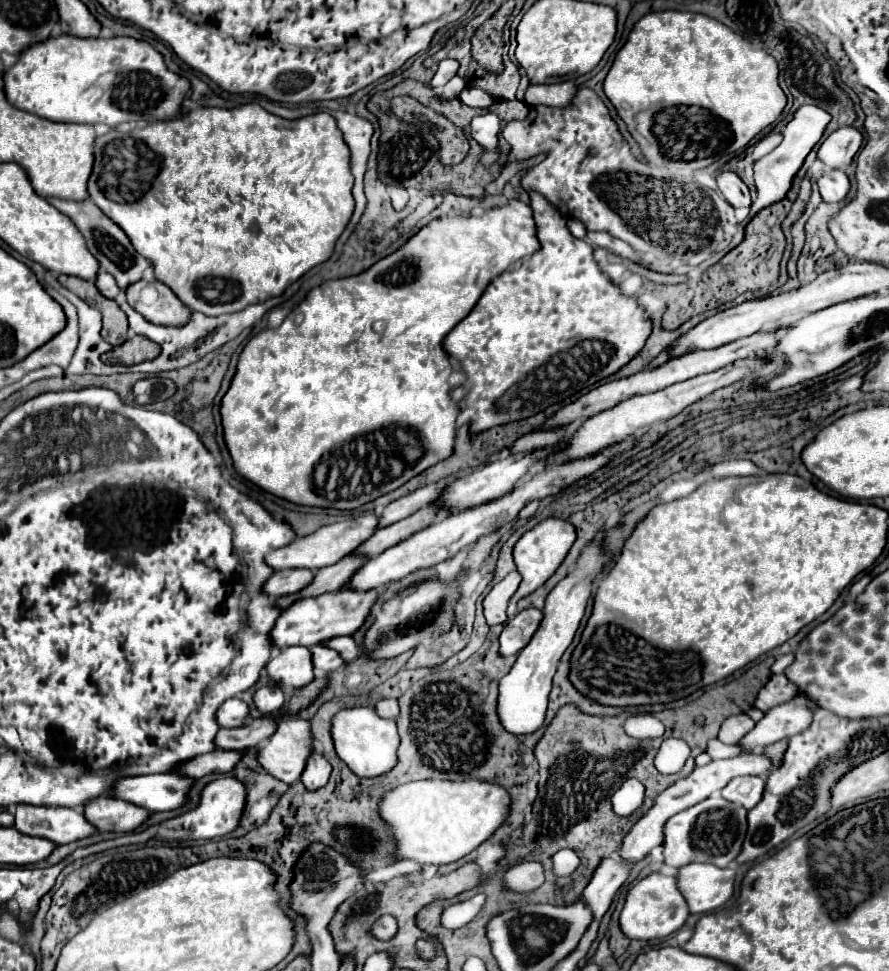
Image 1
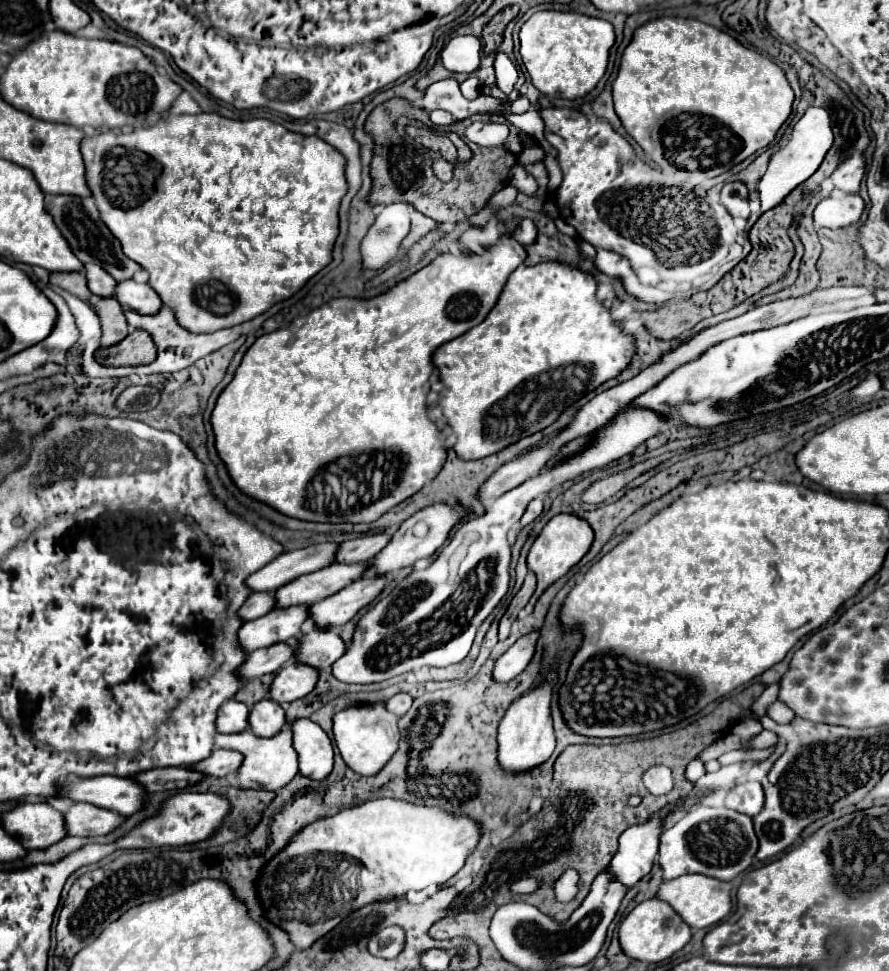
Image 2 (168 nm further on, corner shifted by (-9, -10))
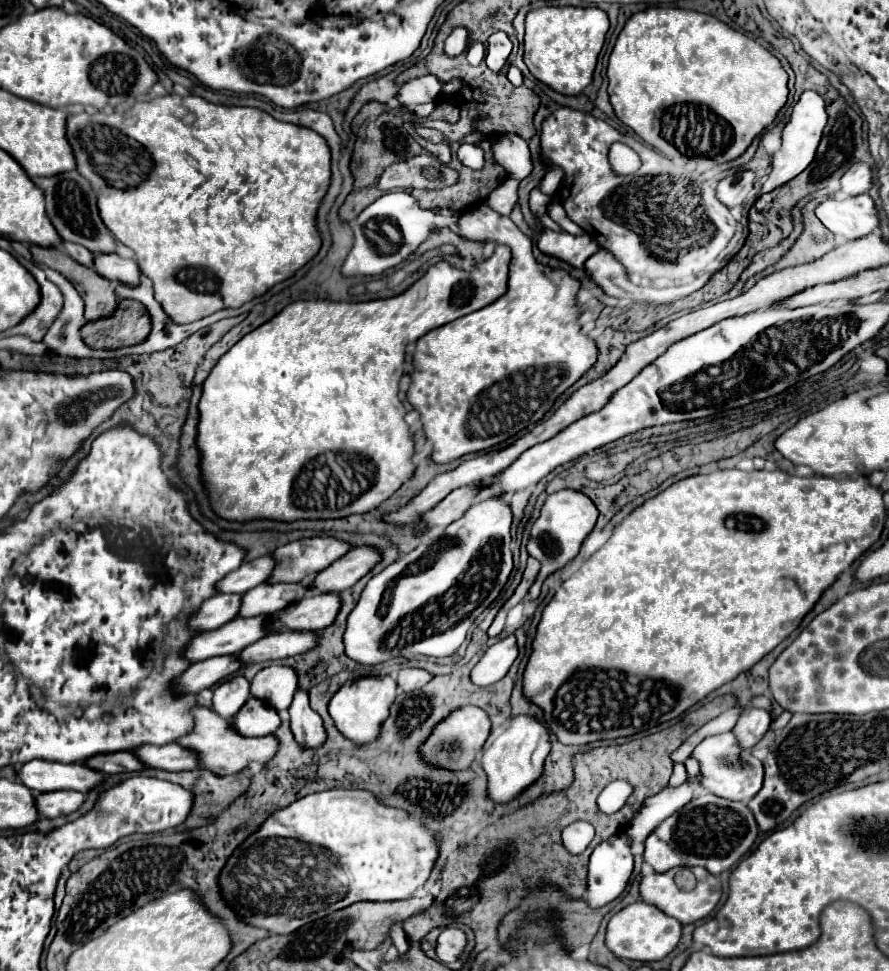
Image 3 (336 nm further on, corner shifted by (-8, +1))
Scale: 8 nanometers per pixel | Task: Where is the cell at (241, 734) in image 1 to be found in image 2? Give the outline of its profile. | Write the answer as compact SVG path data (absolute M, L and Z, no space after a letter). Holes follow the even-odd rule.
M215 750L209 758L201 760L199 764L193 764L189 768L203 772L205 776L227 776L227 774L235 774L237 766L241 766L243 758L241 754L237 754L235 750Z

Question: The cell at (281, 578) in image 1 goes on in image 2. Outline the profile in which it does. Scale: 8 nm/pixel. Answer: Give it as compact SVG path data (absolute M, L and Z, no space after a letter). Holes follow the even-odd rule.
M253 592L247 602L241 606L239 610L239 616L243 622L249 622L249 620L255 620L267 612L273 610L273 592Z

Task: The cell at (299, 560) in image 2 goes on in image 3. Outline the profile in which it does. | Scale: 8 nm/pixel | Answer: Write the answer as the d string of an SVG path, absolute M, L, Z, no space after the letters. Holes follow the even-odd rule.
M270 555L258 557L250 563L242 563L236 571L228 573L224 579L220 579L220 583L216 583L216 591L244 595L252 587L264 583L270 577L272 567L274 567L274 561Z

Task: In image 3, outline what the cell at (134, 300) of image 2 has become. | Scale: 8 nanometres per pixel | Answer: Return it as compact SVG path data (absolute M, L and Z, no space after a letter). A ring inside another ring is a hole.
M96 253L94 255L94 269L104 279L120 281L126 285L138 285L140 283L140 269L136 261L122 259L116 253Z

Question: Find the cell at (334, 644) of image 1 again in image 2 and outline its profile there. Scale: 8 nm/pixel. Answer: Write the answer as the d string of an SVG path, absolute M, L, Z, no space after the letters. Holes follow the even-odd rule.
M305 628L305 632L297 638L297 660L315 666L317 670L329 668L337 658L341 658L347 650L347 644L333 630L317 632L313 628Z

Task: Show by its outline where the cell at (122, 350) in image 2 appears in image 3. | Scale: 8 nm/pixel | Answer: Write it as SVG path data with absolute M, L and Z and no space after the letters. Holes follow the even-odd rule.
M120 299L112 315L88 321L82 327L86 345L94 349L118 349L142 343L150 333L150 315L146 307L134 299Z

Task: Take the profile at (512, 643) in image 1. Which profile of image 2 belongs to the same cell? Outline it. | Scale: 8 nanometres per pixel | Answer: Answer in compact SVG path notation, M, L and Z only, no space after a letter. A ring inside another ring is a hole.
M531 632L527 636L521 636L497 662L495 662L495 670L493 676L499 682L509 682L513 680L517 674L521 674L527 664L531 662L535 648L537 648L537 640L539 640L539 632Z

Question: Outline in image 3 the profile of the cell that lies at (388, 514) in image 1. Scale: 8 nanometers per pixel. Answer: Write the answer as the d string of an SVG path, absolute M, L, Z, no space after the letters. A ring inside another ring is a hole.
M334 537L300 539L278 547L272 553L274 569L266 583L300 583L306 577L314 577L324 567L332 565L350 549L348 543Z

